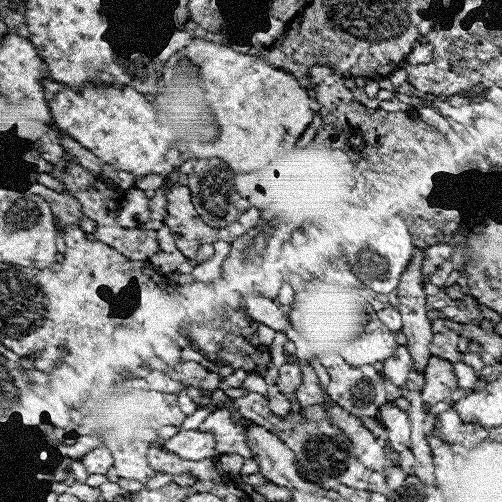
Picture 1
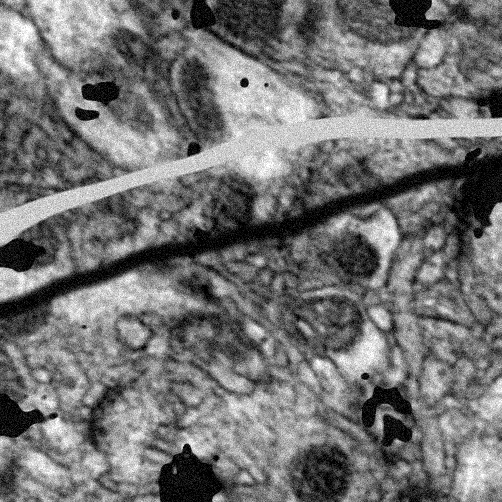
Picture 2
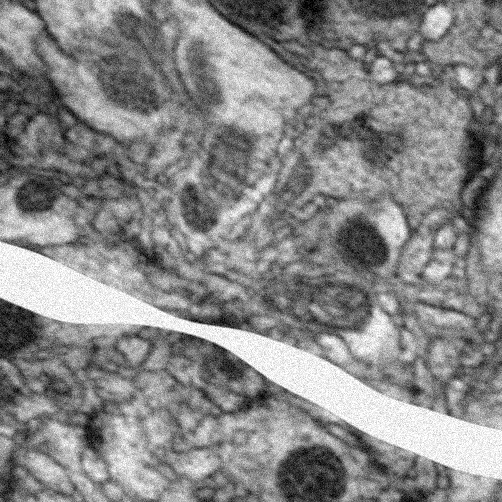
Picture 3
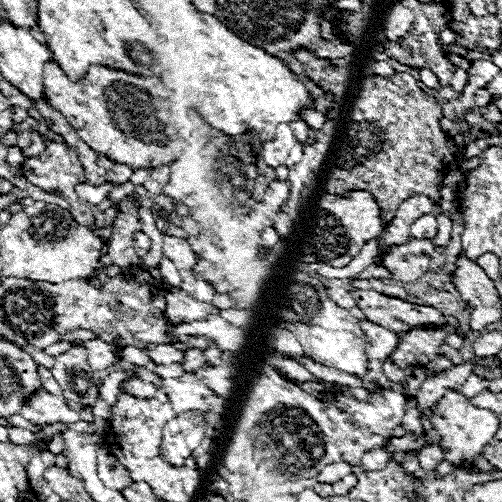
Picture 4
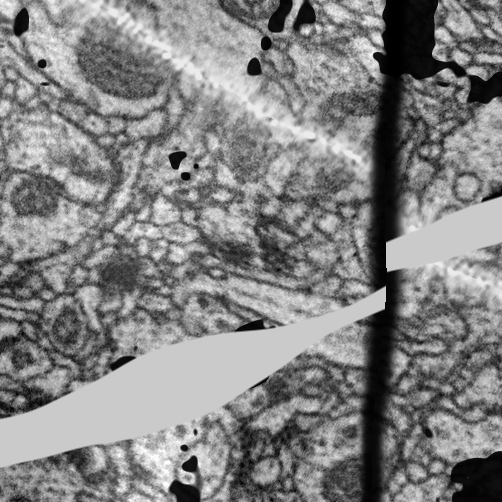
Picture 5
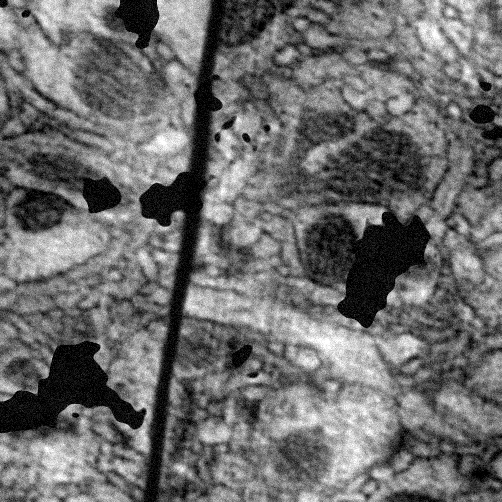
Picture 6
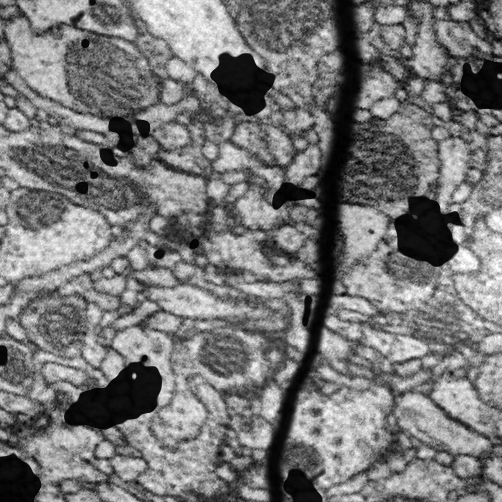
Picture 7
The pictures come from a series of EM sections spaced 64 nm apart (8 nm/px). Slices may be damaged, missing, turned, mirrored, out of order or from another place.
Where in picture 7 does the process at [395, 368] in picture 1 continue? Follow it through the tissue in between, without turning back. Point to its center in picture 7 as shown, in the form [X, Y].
[398, 348]

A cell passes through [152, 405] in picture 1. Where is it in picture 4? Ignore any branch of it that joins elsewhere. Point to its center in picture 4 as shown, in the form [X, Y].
[134, 438]

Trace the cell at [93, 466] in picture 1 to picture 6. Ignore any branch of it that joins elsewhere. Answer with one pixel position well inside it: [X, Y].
[126, 469]

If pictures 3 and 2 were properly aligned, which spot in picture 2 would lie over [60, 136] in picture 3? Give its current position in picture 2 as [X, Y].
[58, 152]

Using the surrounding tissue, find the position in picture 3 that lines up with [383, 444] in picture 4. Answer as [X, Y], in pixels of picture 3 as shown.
[398, 482]

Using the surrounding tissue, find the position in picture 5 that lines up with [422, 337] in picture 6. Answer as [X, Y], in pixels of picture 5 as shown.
[412, 352]

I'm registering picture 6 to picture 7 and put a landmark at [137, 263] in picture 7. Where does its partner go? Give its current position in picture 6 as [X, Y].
[144, 266]

